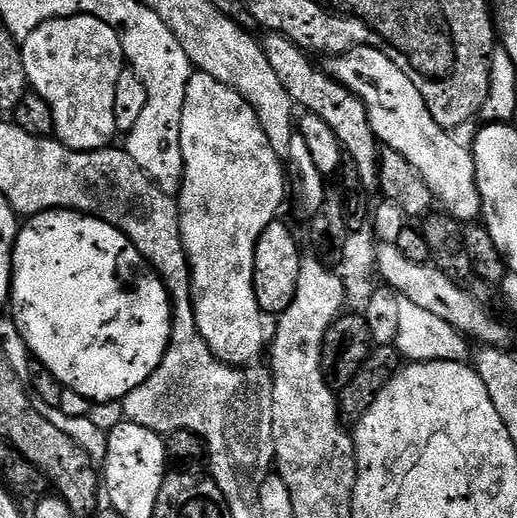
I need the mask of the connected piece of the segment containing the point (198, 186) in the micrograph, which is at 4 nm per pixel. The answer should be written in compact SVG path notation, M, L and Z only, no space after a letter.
M198 71L192 72L189 79L189 87L185 91L185 103L181 111L181 155L183 156L183 184L180 185L177 194L177 204L179 207L179 226L183 236L183 246L187 252L187 264L191 266L191 302L193 311L197 319L197 327L205 339L205 343L213 351L213 355L218 361L224 361L227 365L237 365L240 367L250 367L260 360L259 356L264 356L265 346L269 341L269 333L263 330L263 320L265 314L259 308L257 295L255 294L255 252L257 251L257 239L261 239L261 231L269 227L269 223L280 216L279 208L289 197L289 182L285 176L285 167L281 158L273 151L265 131L261 131L261 123L249 107L247 100L237 91L230 89L225 83L213 79L213 75L205 75Z

